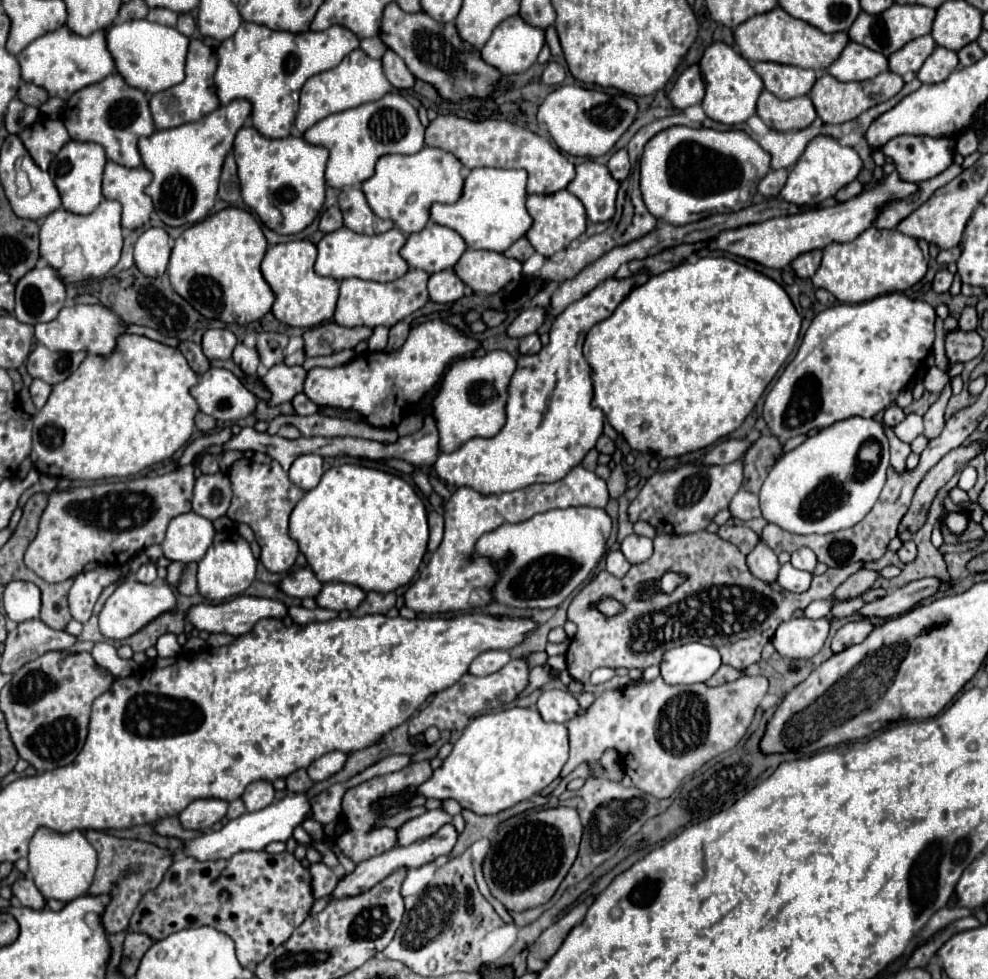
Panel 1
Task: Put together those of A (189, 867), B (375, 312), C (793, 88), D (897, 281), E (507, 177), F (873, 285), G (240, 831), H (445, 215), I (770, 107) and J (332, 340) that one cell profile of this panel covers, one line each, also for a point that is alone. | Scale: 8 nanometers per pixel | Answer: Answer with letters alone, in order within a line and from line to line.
A
B
C
D F
E H
G
I
J

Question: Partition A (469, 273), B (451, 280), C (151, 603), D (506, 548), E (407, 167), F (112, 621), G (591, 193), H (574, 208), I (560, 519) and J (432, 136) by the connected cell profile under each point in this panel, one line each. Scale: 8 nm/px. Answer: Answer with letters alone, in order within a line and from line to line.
A
B
C F
D I
E
G
H
J

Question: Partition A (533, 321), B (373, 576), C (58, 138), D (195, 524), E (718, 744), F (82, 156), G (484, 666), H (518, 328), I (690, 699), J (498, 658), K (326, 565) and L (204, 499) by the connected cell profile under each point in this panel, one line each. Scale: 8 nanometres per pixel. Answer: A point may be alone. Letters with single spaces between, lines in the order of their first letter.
A H
B K
C
D
E I
F
G J
L

